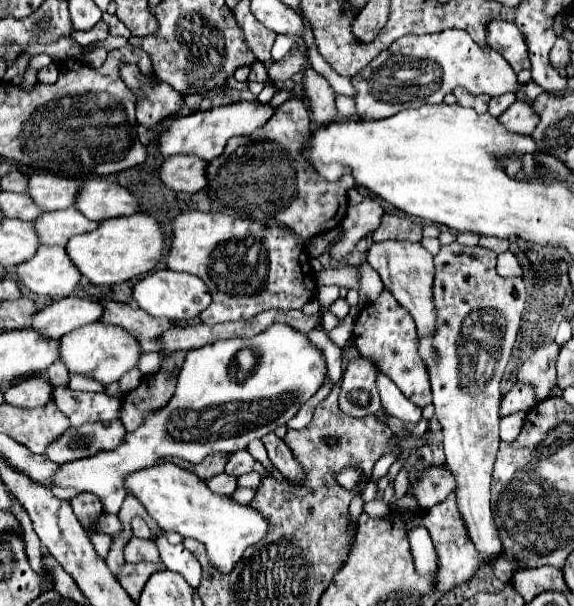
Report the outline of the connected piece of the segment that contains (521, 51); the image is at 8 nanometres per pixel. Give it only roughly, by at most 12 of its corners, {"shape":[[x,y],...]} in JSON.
{"shape":[[491,19],[487,45],[515,73],[531,67],[515,23]]}

